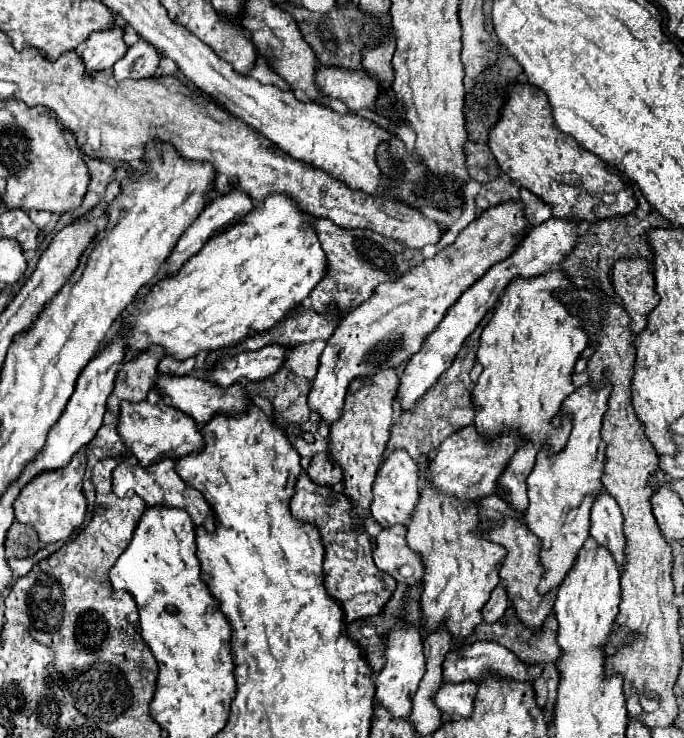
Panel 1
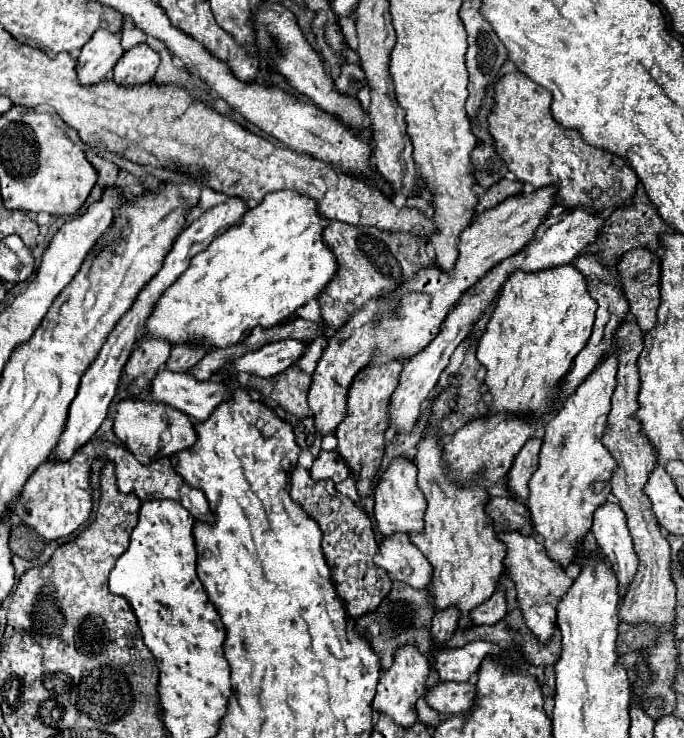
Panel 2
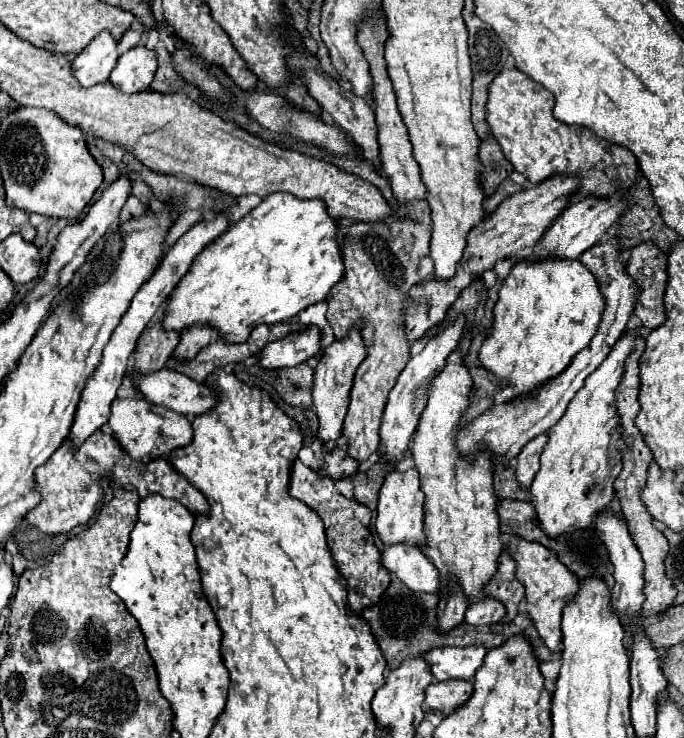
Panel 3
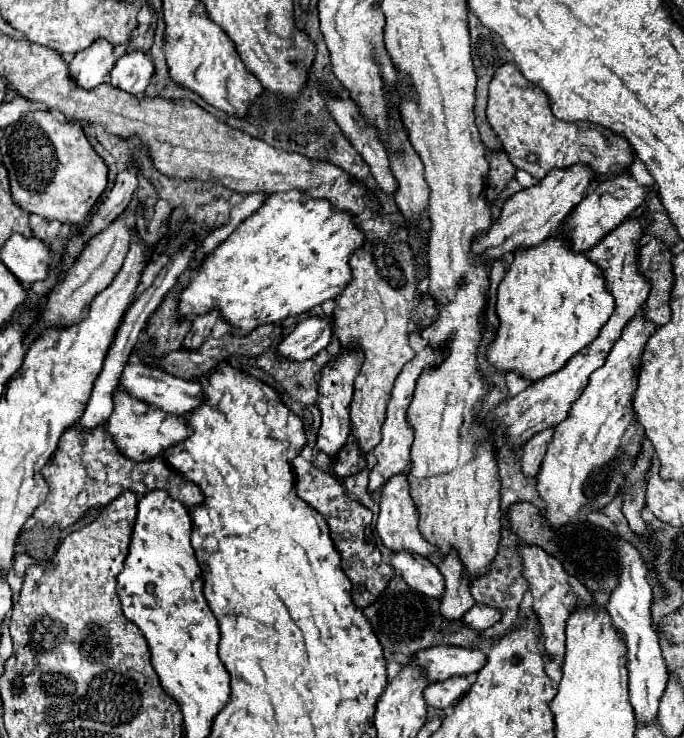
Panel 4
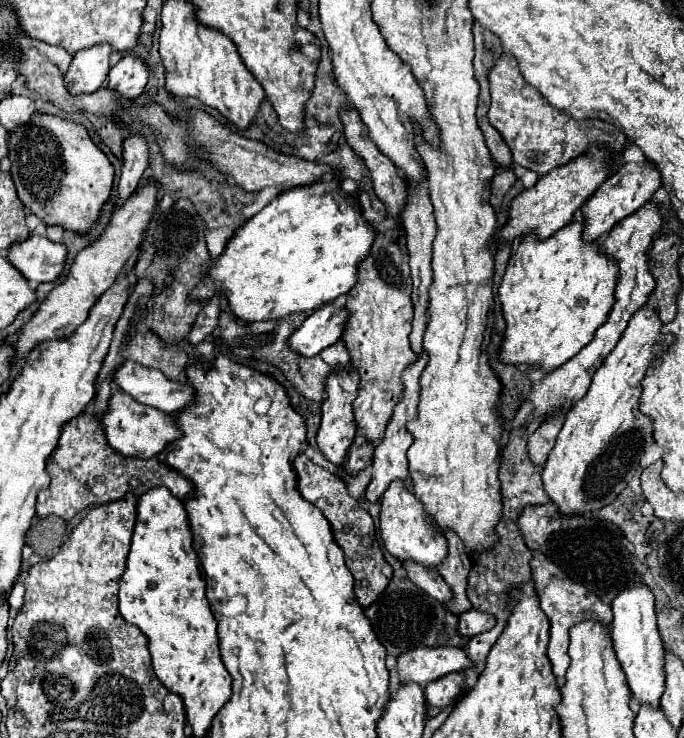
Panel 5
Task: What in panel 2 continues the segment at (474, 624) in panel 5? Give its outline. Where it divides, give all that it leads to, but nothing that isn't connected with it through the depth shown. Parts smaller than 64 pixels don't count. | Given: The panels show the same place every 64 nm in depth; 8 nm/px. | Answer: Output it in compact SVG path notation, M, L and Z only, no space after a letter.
M498 590L484 604L470 612L472 624L496 624L506 616L506 598Z

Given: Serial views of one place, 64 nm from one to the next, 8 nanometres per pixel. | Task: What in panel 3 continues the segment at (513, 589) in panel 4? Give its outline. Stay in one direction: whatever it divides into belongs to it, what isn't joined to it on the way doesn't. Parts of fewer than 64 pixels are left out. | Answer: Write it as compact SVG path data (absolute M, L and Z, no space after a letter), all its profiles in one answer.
M504 544L504 554L498 558L496 574L484 584L484 598L494 598L506 606L506 618L502 618L502 626L510 624L518 614L518 602L524 598L524 584L516 578L516 560L508 552L508 544Z

